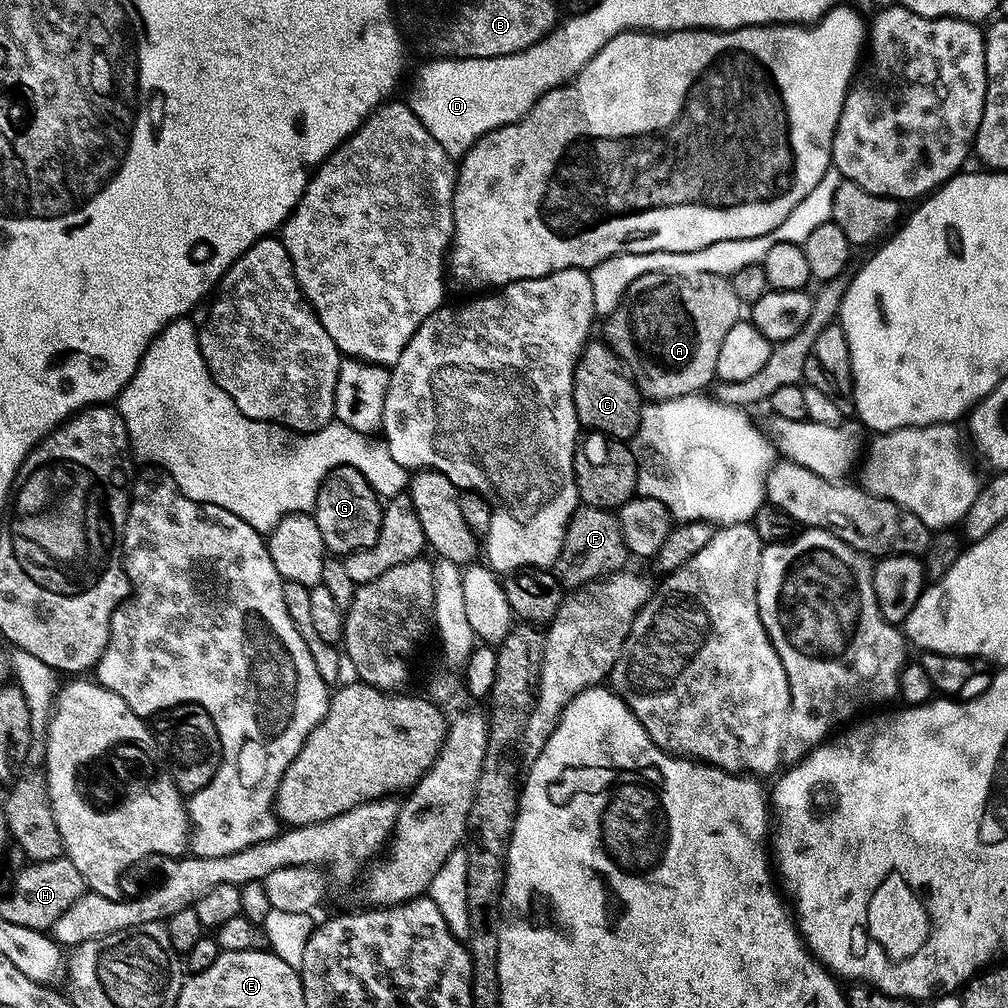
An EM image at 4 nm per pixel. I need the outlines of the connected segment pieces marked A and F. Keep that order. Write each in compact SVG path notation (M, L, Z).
M651 272L634 282L624 292L620 305L603 321L603 339L613 354L620 359L637 390L645 401L673 400L700 394L708 383L716 380L718 349L726 338L730 326L742 318L742 305L732 289L731 279L714 274L667 276L664 272Z
M580 506L564 528L562 550L556 559L554 571L565 589L571 590L609 576L611 572L621 571L627 565L624 564L627 560L630 560L630 553L622 538L617 513L606 508Z

